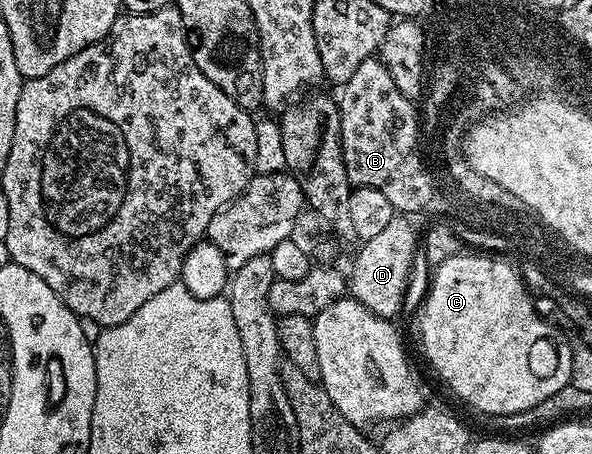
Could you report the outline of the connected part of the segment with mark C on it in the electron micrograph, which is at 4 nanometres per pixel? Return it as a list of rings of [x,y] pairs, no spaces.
[[[462,252],[434,267],[431,287],[427,290],[427,299],[423,302],[423,311],[419,314],[419,334],[423,337],[423,350],[431,361],[431,366],[443,377],[443,382],[463,402],[468,402],[479,414],[512,414],[525,412],[525,408],[533,408],[533,404],[541,404],[541,400],[553,396],[553,392],[561,392],[571,381],[571,342],[563,339],[541,315],[535,311],[531,303],[532,295],[516,267],[495,256],[482,256],[477,252]]]

